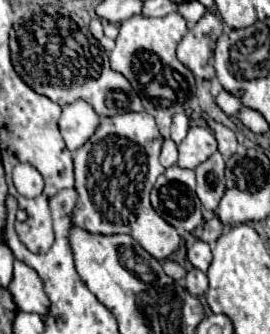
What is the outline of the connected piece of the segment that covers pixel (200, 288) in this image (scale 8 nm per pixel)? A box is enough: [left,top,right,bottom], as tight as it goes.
[185,268,207,296]

